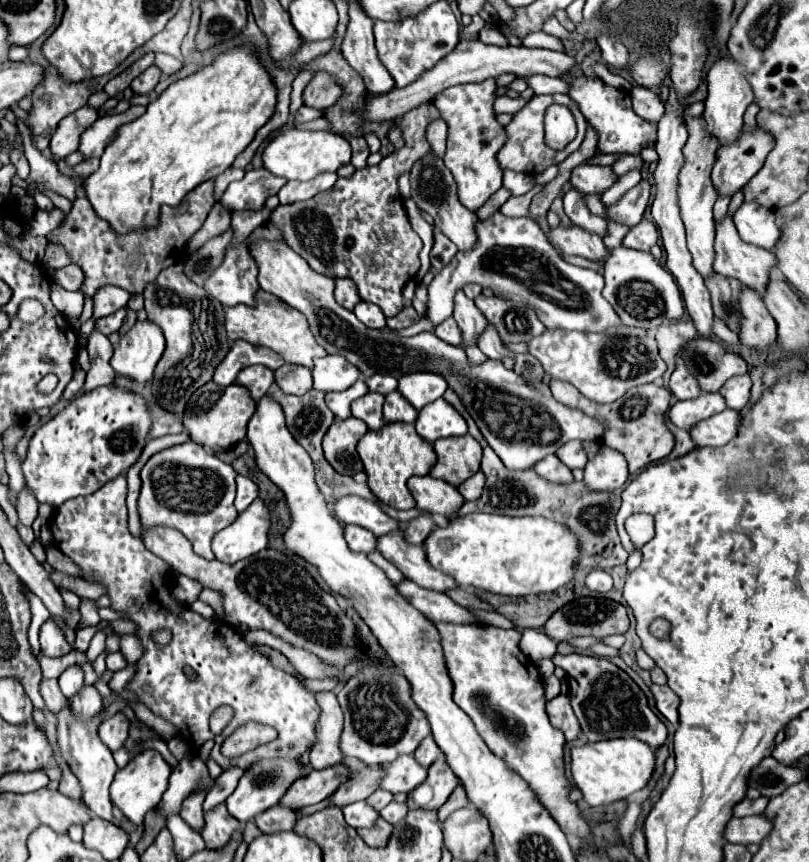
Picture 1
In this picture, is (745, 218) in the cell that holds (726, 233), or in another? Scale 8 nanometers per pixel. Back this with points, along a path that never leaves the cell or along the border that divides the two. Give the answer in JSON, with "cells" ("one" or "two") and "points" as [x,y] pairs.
{"cells":"two","points":[[732,218],[743,242],[763,248],[764,251],[775,253]]}

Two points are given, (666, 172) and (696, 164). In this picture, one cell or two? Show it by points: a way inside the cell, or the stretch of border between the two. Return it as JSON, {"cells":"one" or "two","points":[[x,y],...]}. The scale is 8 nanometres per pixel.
{"cells":"two","points":[[686,126],[688,140],[686,147],[683,148],[684,153],[686,153],[686,164],[683,166],[682,172],[679,172],[678,177],[680,210]]}

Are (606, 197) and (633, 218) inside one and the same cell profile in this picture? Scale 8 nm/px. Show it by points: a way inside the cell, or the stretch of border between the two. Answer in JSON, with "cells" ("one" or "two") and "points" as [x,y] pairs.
{"cells":"two","points":[[607,207],[616,205],[618,201],[621,201],[621,198],[631,188],[634,188],[644,177]]}

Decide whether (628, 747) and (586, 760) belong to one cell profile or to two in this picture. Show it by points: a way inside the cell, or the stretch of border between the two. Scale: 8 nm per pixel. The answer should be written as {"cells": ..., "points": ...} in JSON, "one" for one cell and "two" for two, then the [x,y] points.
{"cells":"one","points":[[595,757]]}

